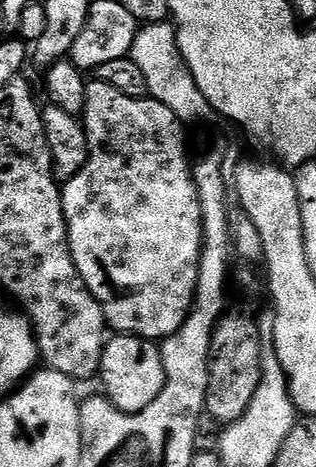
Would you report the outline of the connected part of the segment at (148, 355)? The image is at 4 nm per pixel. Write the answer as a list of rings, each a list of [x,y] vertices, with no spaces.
[[[115,334],[107,338],[102,349],[102,369],[100,380],[105,398],[113,403],[117,411],[127,411],[135,415],[143,411],[164,389],[166,374],[162,364],[162,353],[159,344],[152,339],[141,339],[139,335]]]

